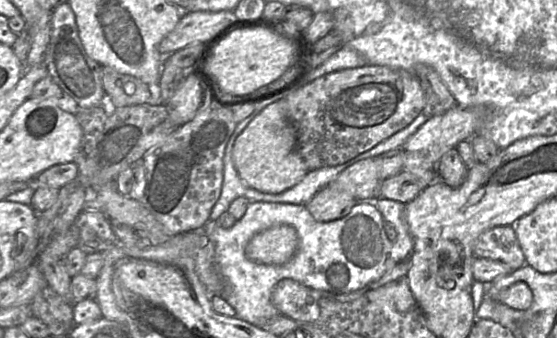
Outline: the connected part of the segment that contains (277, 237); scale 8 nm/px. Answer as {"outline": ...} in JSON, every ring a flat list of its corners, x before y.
{"outline":[[276,225,254,235,245,248,245,255,256,263,282,265,292,258,298,244,299,237,292,226]]}

